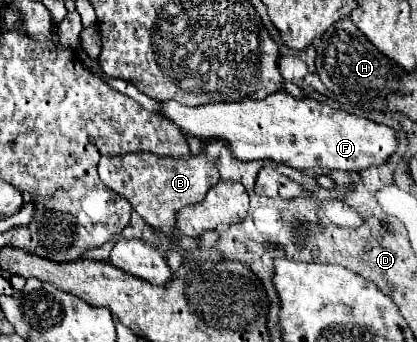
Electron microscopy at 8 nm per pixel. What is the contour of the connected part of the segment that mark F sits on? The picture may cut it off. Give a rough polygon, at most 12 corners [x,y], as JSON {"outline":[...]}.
{"outline":[[284,91],[164,101],[182,133],[240,161],[358,173],[388,163],[392,127]]}

